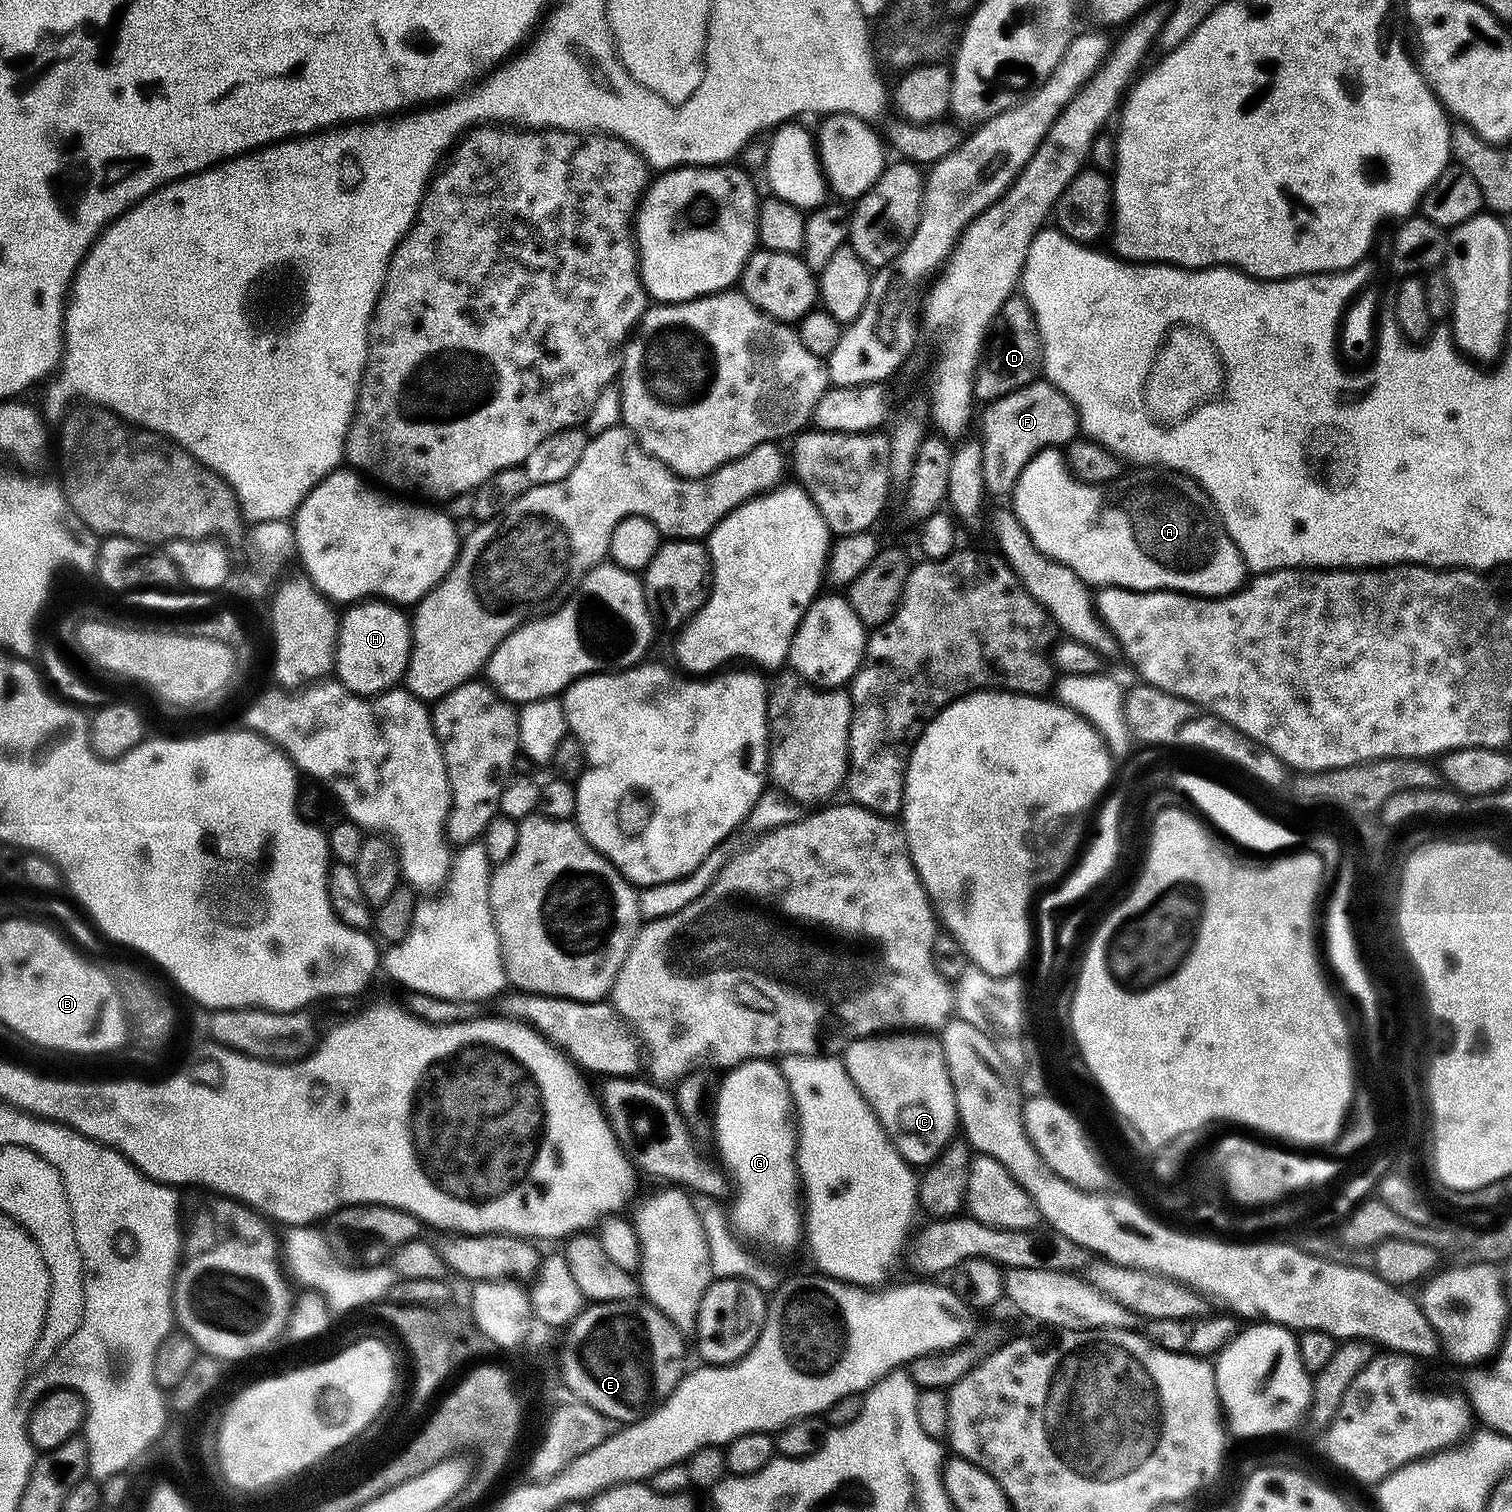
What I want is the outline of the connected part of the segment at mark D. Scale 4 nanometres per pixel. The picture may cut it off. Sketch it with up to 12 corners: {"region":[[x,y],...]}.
{"region":[[1023,294],[1004,303],[976,369],[991,402],[1042,372],[1036,315]]}

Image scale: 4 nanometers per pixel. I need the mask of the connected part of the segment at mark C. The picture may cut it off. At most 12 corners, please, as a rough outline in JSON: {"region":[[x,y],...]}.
{"region":[[939,1039],[853,1040],[842,1059],[886,1135],[927,1166],[958,1128]]}

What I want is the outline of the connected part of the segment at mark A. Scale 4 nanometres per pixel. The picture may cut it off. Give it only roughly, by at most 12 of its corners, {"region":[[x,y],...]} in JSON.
{"region":[[1043,450],[1010,497],[1089,586],[1219,598],[1244,559],[1196,481]]}

